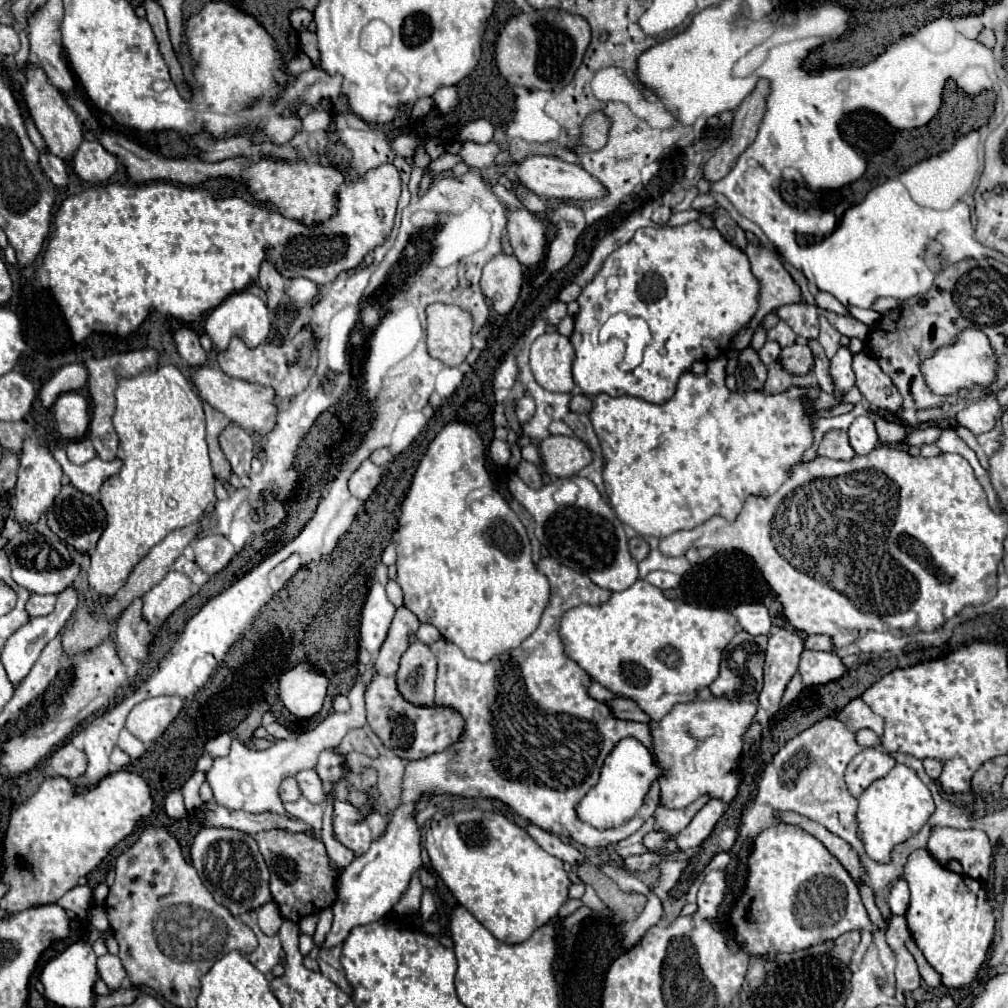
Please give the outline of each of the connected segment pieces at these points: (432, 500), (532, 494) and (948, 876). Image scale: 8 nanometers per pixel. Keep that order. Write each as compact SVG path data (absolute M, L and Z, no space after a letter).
M448 423L436 435L436 439L430 443L430 447L424 453L420 465L416 467L416 473L412 477L412 485L410 485L410 489L406 493L406 499L402 501L402 507L400 507L398 561L396 561L396 567L398 567L398 579L396 581L400 583L400 587L404 591L404 605L420 619L420 623L434 625L442 633L442 637L446 641L454 643L456 647L460 647L462 653L468 659L476 659L480 663L486 663L492 657L500 655L502 651L518 647L518 643L522 643L522 639L526 639L528 635L532 635L536 631L536 627L540 623L540 617L542 617L542 611L546 609L548 599L550 599L550 583L542 573L538 573L536 565L532 563L532 545L530 545L530 539L526 535L524 525L520 523L518 515L510 509L510 505L502 499L501 494L494 489L494 485L490 481L490 477L488 477L488 471L484 467L482 439L472 427L468 427L464 423Z
M510 475L508 489L512 497L526 507L536 523L536 539L548 549L550 557L558 563L590 577L590 581L608 591L624 591L638 579L636 561L628 551L628 537L624 535L624 525L616 519L610 505L602 499L598 489L586 477L570 477L578 487L576 499L568 505L560 505L554 499L554 493L560 489L560 481L548 483L542 489L534 491L518 475Z
M918 849L908 857L904 879L910 885L906 919L912 939L928 963L942 975L946 987L970 985L986 961L996 925L984 883L946 869L926 849Z

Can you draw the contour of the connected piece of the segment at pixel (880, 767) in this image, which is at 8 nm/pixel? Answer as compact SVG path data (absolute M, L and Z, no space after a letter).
M856 755L844 773L848 791L852 797L860 797L860 793L872 785L872 781L882 779L894 767L894 759L888 755L876 755L872 761L864 761L864 755Z

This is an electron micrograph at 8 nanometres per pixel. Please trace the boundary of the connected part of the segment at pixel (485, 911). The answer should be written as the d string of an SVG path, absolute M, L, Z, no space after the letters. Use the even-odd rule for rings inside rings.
M474 807L448 813L446 819L432 823L432 827L426 831L426 851L430 855L432 869L442 877L458 903L466 907L496 939L504 943L526 941L538 927L552 921L568 899L570 879L562 867L562 861L546 853L526 833L526 829L522 829L516 821L500 811L484 811ZM454 817L460 817L460 825L454 821Z

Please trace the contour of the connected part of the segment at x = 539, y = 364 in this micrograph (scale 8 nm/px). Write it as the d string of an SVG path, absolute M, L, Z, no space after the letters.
M558 331L540 335L530 347L530 367L534 379L552 393L570 393L574 389L572 361L572 343Z

